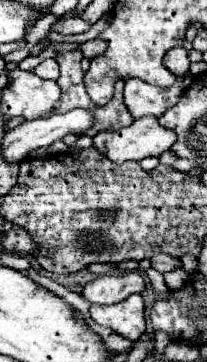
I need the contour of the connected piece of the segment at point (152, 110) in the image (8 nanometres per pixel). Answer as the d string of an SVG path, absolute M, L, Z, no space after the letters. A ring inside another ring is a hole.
M129 78L125 82L125 106L133 114L133 118L143 116L163 116L175 102L179 102L183 94L183 78L175 82L175 86L159 88L139 78Z

